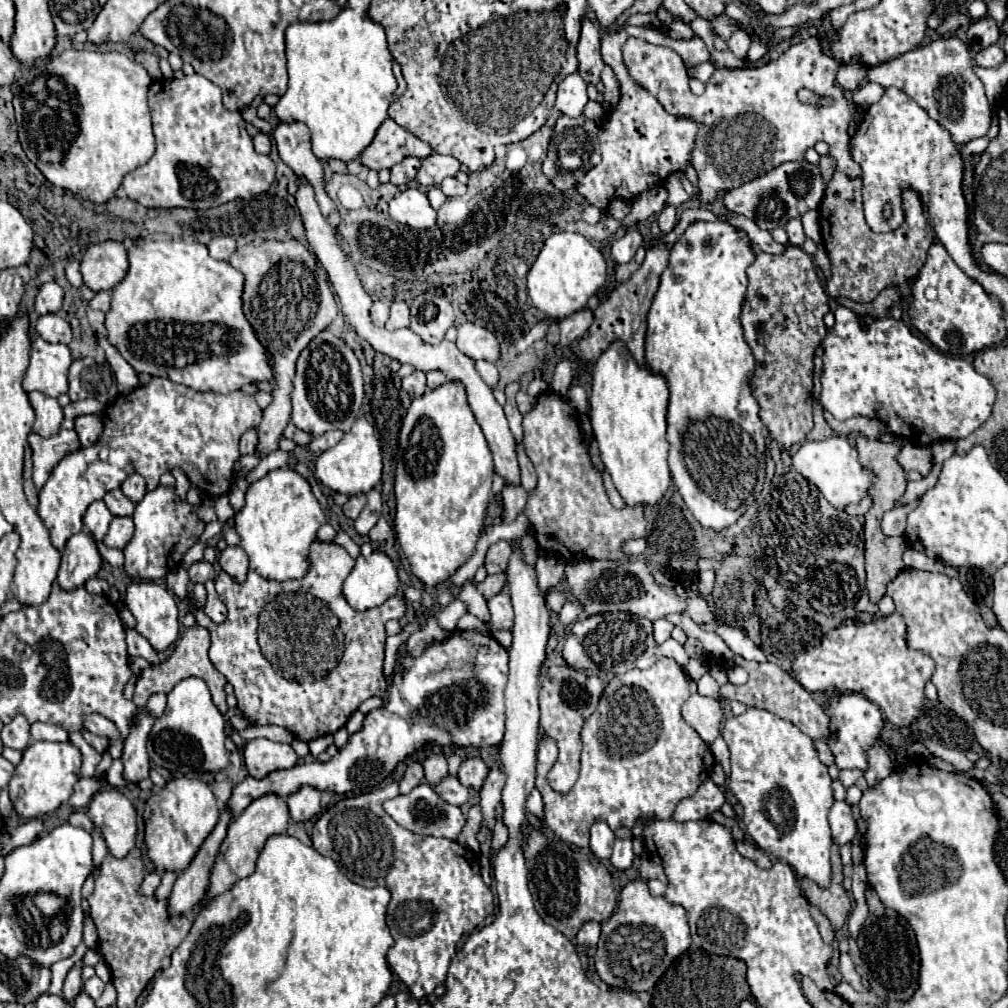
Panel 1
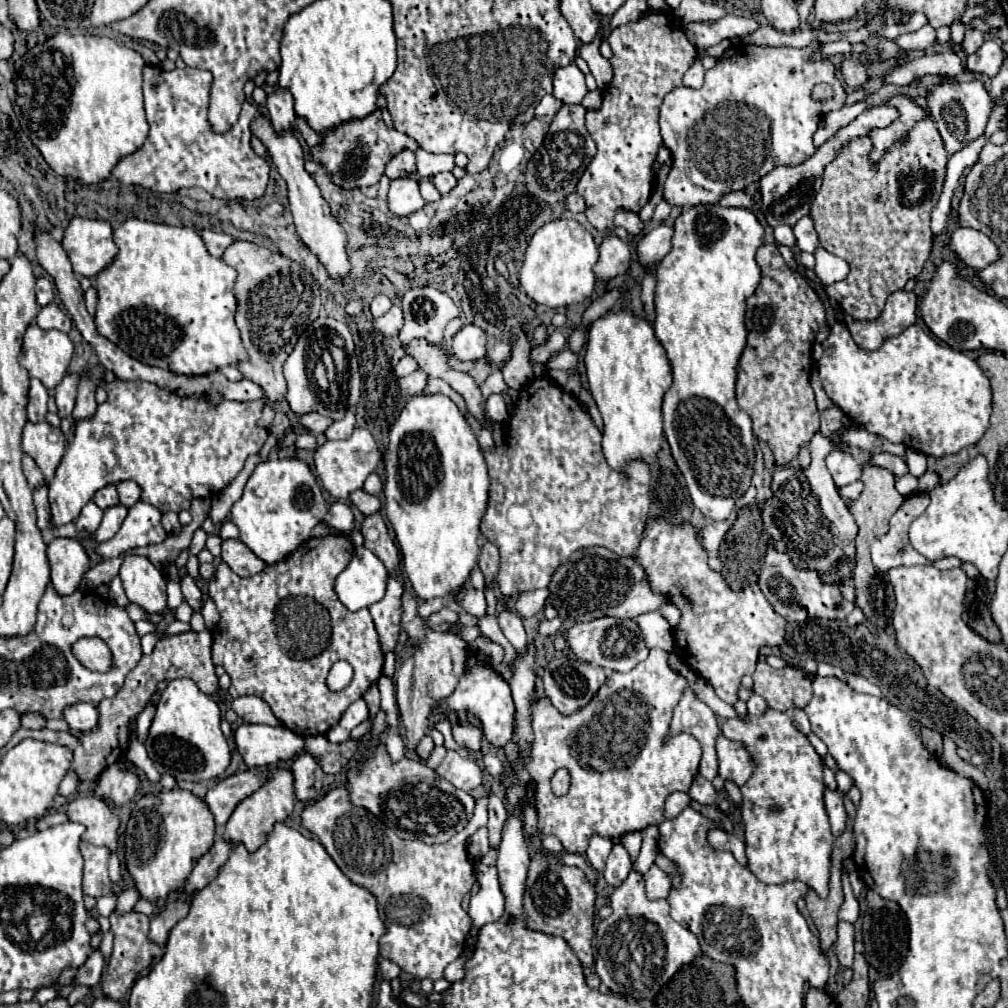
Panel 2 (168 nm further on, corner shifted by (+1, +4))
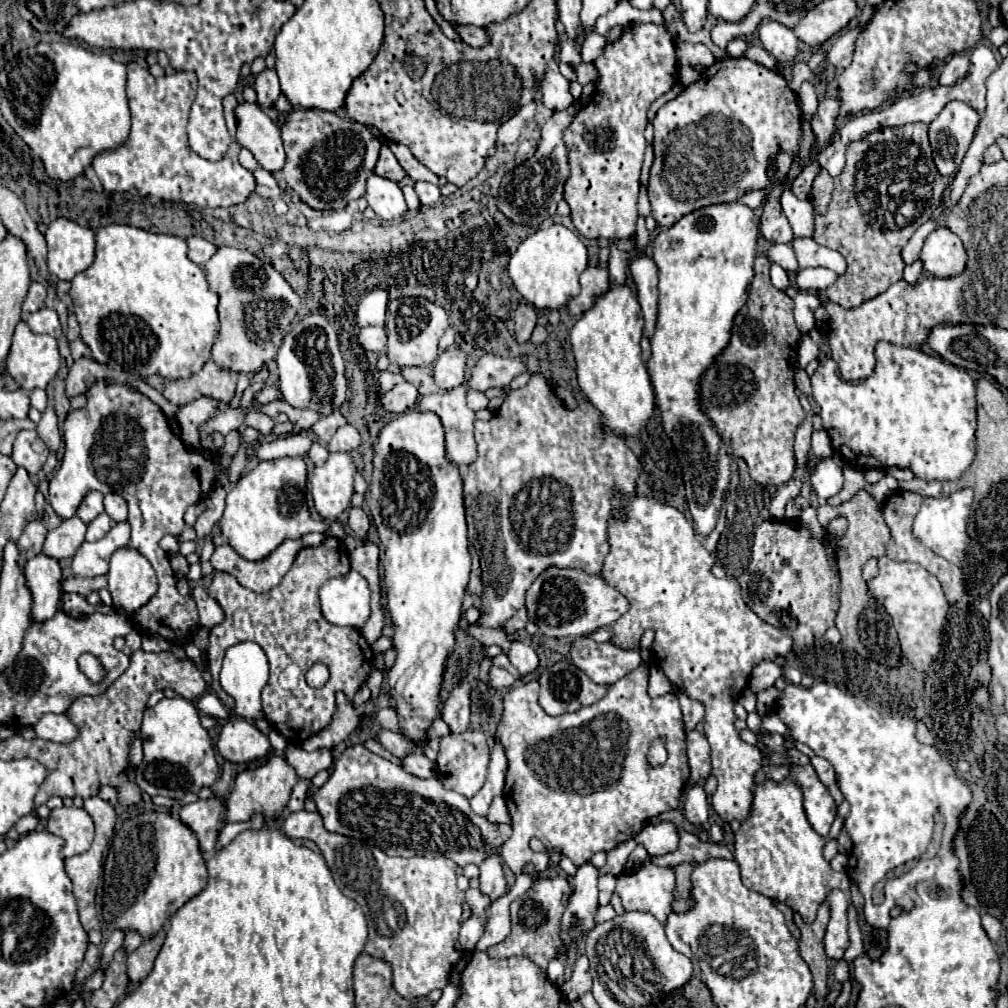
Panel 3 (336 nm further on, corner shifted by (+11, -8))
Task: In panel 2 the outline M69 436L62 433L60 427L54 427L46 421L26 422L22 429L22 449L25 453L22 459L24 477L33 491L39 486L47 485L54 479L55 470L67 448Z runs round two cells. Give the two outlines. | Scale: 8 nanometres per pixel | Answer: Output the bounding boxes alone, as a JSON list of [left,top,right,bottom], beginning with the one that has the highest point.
[[22,421,69,483],[22,454,47,491]]

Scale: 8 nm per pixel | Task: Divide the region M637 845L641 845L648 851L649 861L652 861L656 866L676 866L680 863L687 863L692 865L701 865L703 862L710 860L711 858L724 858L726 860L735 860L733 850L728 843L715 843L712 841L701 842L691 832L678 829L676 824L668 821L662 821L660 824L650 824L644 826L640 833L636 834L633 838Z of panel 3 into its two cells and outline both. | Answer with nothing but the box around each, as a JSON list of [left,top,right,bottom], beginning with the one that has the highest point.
[[633,821,680,857],[649,829,735,866]]

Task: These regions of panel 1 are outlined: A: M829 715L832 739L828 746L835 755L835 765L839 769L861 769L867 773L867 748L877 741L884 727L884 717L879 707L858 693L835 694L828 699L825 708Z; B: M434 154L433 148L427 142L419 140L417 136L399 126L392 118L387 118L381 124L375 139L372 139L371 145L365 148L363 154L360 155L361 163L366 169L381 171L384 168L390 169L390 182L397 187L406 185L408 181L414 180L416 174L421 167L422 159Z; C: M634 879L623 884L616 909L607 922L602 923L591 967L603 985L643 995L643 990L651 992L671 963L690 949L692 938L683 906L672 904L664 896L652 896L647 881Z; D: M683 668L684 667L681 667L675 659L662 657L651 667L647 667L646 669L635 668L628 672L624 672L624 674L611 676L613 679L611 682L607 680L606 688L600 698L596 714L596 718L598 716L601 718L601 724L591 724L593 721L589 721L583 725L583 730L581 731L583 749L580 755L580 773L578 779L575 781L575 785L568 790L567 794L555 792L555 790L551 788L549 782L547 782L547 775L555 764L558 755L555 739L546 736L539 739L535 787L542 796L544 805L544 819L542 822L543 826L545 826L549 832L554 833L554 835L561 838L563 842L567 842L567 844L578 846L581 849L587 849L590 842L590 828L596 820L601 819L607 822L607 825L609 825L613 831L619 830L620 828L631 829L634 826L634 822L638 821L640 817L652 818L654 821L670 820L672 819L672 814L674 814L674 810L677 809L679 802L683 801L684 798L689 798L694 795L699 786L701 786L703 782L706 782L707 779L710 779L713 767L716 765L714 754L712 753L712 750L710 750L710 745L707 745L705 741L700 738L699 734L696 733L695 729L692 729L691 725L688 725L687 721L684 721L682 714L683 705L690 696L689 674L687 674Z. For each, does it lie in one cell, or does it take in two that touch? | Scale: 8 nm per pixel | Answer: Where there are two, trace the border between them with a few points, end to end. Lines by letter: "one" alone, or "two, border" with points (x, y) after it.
A: one
B: two, border (421, 159), (416, 156), (408, 156), (395, 163), (390, 169)
C: one
D: one

